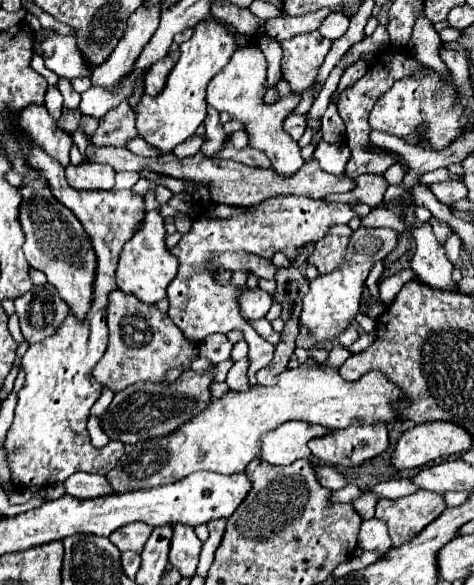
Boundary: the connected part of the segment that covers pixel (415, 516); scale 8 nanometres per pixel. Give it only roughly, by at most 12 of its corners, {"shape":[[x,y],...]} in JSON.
{"shape":[[440,494],[380,498],[392,544],[418,536],[444,510]]}

